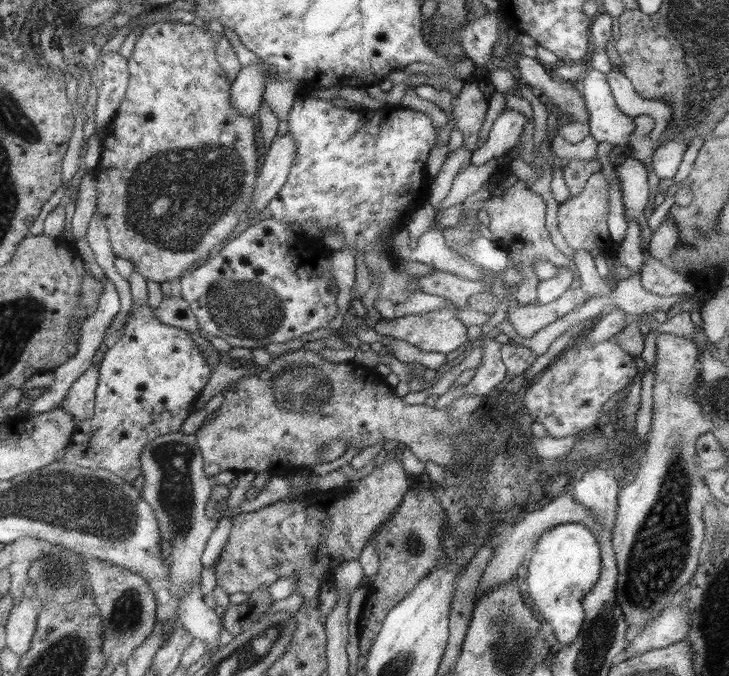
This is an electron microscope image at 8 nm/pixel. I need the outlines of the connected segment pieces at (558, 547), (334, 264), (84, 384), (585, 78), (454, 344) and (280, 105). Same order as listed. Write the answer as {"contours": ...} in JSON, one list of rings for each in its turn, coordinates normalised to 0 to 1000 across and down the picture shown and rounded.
{"contours":[[[[779,772],[749,784],[733,802],[723,836],[723,889],[731,904],[759,929],[759,950],[767,956],[783,951],[800,922],[797,886],[820,859],[824,815],[815,788],[802,777]]],[[[466,368],[455,371],[451,382],[451,399],[457,405],[457,414],[464,426],[460,450],[462,453],[461,466],[454,470],[450,485],[465,487],[471,475],[471,467],[480,450],[479,430],[487,414],[487,373],[480,368]]],[[[125,537],[119,547],[114,549],[97,572],[92,575],[82,604],[96,612],[104,621],[125,618],[129,608],[129,583],[133,574],[133,556],[136,556],[136,537]]],[[[807,101],[797,114],[797,136],[802,161],[808,167],[808,200],[818,209],[830,209],[844,216],[856,214],[868,195],[868,178],[844,155],[831,112]]],[[[609,441],[609,454],[602,459],[580,462],[576,464],[564,464],[556,469],[540,469],[539,472],[520,473],[512,488],[525,497],[538,497],[538,500],[556,503],[561,509],[571,512],[575,518],[583,521],[605,521],[613,524],[626,515],[630,515],[635,506],[641,504],[641,485],[627,469],[624,448]]],[[[364,117],[364,133],[361,146],[377,173],[383,176],[379,198],[395,195],[394,170],[407,139],[407,127],[416,118],[385,118]]]]}

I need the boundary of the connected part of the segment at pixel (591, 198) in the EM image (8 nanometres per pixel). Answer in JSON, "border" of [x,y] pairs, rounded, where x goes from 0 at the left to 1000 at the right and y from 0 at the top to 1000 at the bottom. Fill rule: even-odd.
{"border":[[[823,253],[808,259],[800,281],[776,299],[767,300],[764,311],[765,340],[783,368],[811,371],[813,365],[820,365],[833,374],[840,368],[831,337],[833,275]]]}

